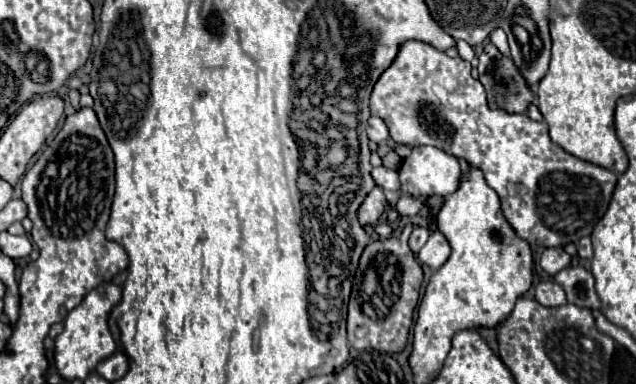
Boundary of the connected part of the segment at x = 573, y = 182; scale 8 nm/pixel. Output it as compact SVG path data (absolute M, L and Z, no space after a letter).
M405 41L399 47L393 63L381 73L371 91L371 115L377 115L387 123L389 135L395 143L409 147L433 145L453 157L463 157L473 167L479 167L487 185L493 187L501 197L507 221L515 233L531 245L563 247L589 235L607 211L617 183L617 175L609 169L577 159L553 143L545 121L537 123L527 115L511 115L503 113L501 109L487 109L483 85L471 77L471 63L463 61L461 57L449 57L421 41Z

